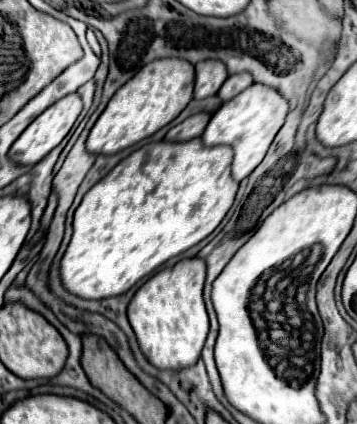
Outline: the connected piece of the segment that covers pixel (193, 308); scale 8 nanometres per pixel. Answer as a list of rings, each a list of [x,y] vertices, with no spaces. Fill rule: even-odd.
[[[199,257],[181,259],[173,267],[157,271],[133,295],[127,315],[145,357],[159,369],[181,369],[201,357],[209,333],[209,317],[203,303],[205,261]]]

